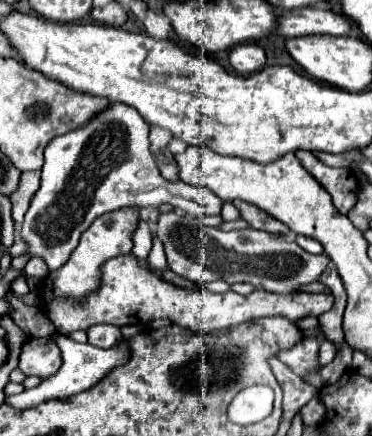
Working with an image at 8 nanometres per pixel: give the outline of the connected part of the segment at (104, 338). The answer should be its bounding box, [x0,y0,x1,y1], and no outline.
[87,323,124,349]

